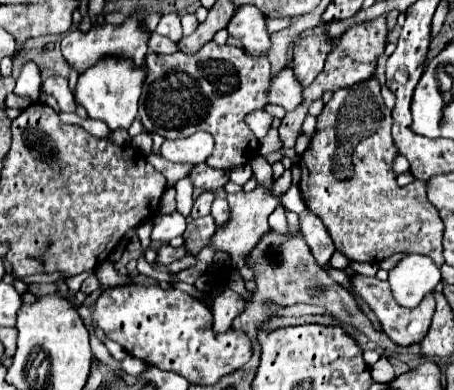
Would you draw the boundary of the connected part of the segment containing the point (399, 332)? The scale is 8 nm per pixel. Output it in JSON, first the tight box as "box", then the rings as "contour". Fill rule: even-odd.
{"box":[350,273,434,345],"contour":[[[360,273],[350,277],[350,293],[354,297],[360,297],[372,309],[372,313],[378,317],[378,321],[382,325],[382,331],[396,345],[410,345],[410,343],[422,341],[422,337],[426,335],[426,331],[430,327],[430,321],[432,321],[432,315],[434,315],[434,297],[432,295],[426,295],[424,301],[416,309],[404,309],[394,301],[386,281],[380,281],[378,277],[366,277],[366,275],[360,275]]]}

